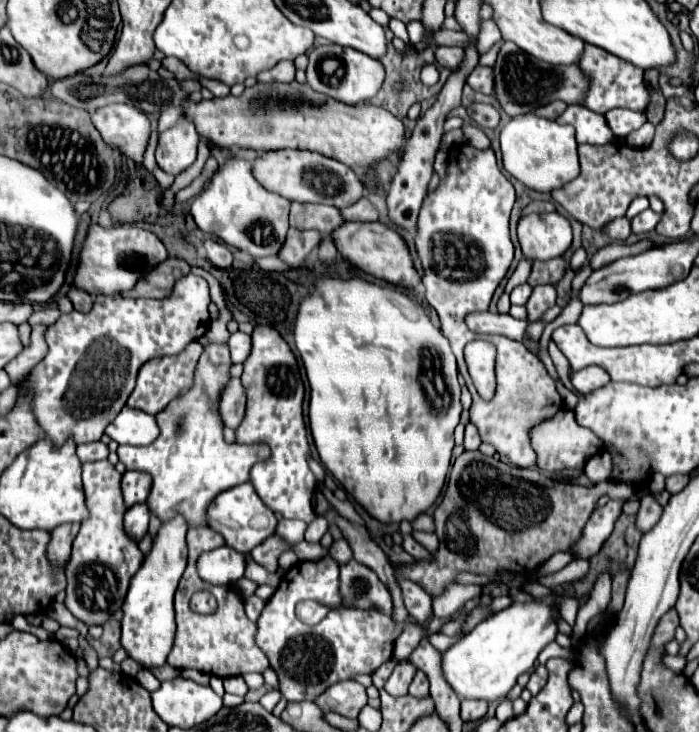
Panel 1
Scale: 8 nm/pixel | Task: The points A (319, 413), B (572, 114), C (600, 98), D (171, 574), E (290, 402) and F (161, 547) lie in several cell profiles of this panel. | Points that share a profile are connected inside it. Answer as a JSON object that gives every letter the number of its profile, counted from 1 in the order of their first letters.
{"A":1,"B":2,"C":3,"D":4,"E":5,"F":4}

